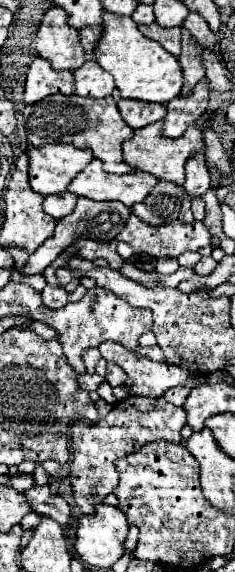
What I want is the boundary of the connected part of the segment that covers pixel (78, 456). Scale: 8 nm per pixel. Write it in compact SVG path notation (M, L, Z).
M129 397L119 401L111 413L97 423L79 421L71 427L71 447L73 461L69 467L69 479L75 495L75 503L83 513L95 513L95 505L103 503L103 497L115 491L119 483L119 471L115 467L117 459L139 451L141 445L157 439L167 439L171 443L181 443L181 429L187 423L187 413L163 399L151 397Z

